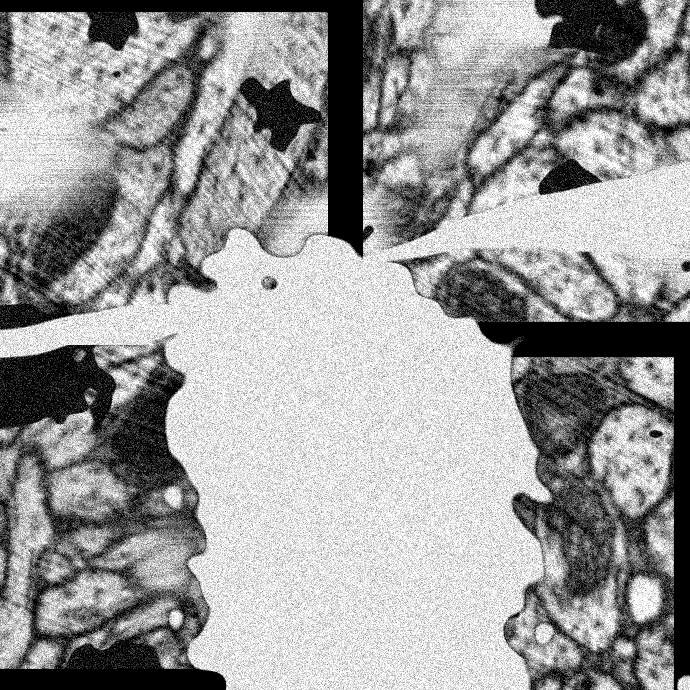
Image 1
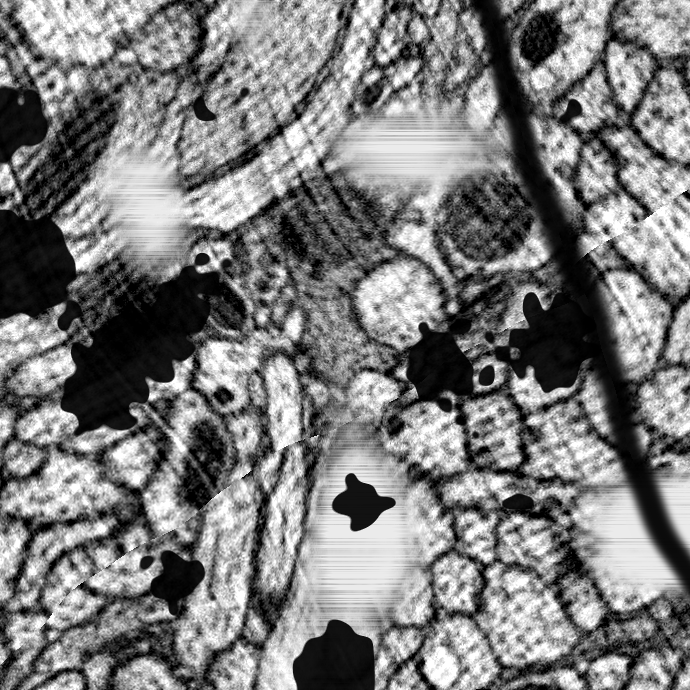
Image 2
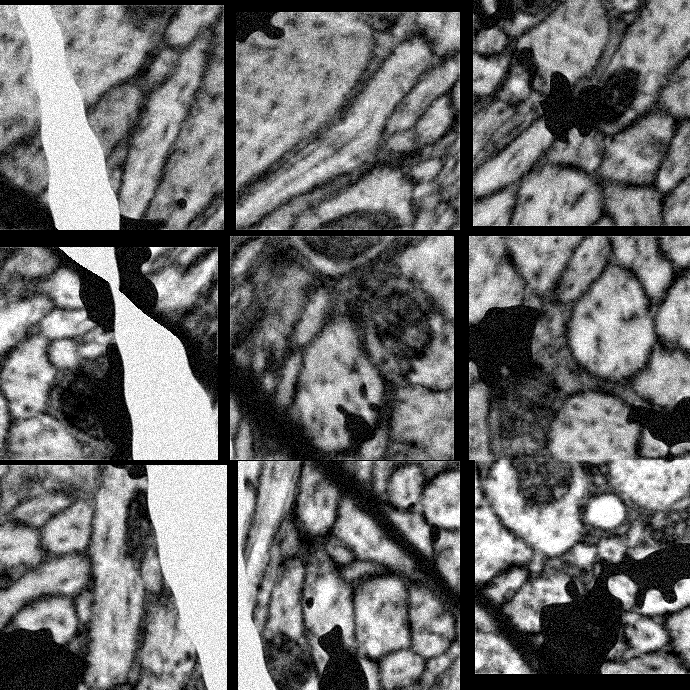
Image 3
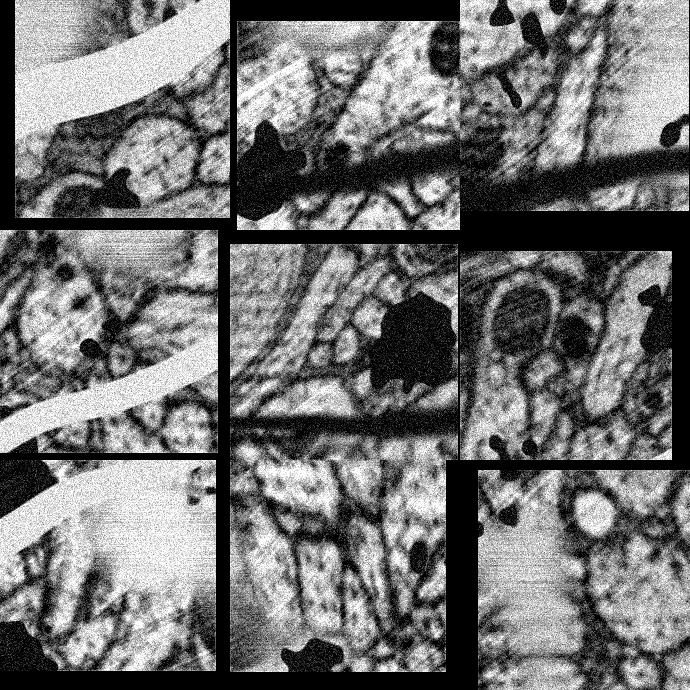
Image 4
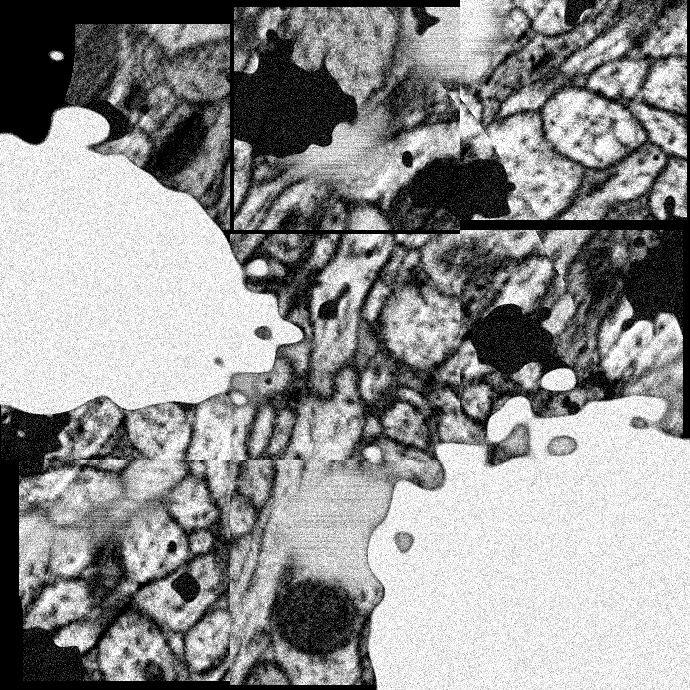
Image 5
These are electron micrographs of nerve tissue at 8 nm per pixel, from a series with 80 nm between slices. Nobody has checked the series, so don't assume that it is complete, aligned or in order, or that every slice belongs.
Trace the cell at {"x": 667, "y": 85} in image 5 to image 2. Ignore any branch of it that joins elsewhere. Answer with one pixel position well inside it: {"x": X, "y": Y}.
{"x": 592, "y": 104}

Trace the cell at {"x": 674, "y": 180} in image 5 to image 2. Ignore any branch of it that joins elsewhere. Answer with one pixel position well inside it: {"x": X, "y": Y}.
{"x": 656, "y": 225}

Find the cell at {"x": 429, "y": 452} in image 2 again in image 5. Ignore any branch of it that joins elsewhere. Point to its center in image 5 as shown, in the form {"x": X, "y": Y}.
{"x": 397, "y": 470}

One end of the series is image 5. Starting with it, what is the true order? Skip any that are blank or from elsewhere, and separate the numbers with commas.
5, 4, 3, 1, 2

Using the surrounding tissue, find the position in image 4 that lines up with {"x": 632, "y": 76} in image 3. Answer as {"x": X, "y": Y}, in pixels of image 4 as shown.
{"x": 347, "y": 147}

